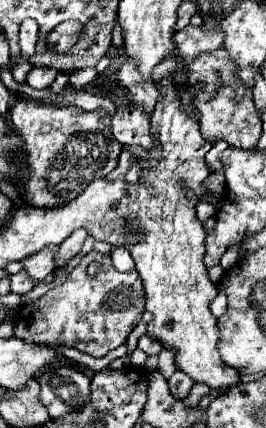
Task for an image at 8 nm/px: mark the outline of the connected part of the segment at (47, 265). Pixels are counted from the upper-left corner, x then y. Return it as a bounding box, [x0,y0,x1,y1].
[23,245,59,282]

